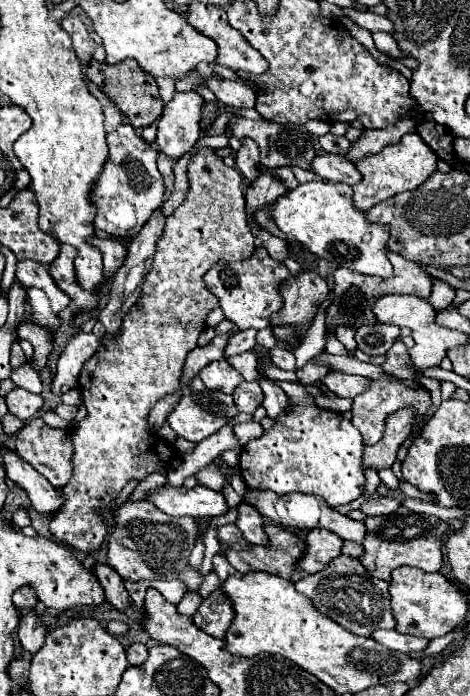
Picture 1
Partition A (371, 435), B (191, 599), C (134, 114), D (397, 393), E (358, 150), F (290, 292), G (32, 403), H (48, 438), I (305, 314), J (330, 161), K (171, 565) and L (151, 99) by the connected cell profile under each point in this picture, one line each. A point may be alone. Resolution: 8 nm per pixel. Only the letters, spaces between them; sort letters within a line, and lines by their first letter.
A D
B
C L
E
F I
G
H
J
K

